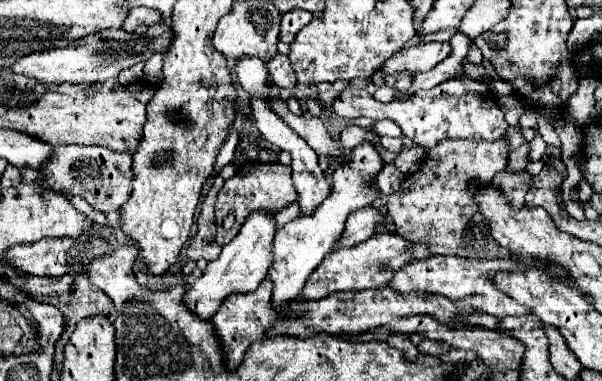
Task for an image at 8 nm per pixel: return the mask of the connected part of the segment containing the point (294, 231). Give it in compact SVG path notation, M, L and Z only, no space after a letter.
M361 143L351 151L347 163L343 163L333 173L333 187L329 197L317 207L315 215L311 217L297 217L289 221L281 231L277 231L273 239L273 263L267 269L267 279L273 283L273 307L283 307L295 301L301 295L301 289L307 277L315 271L315 267L329 255L335 247L335 241L345 229L345 221L349 213L369 207L373 201L381 197L379 189L373 185L377 173L381 171L383 161L371 143Z

